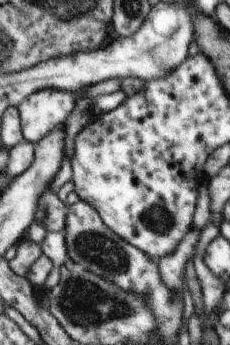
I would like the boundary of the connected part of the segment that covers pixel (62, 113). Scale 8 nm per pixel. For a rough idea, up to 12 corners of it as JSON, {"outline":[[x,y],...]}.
{"outline":[[39,90],[18,104],[24,141],[62,127],[76,102]]}

